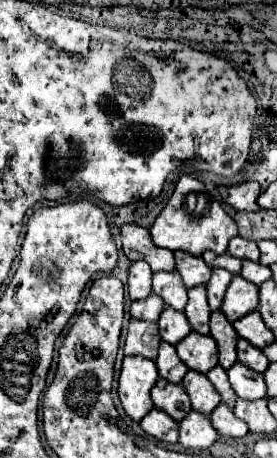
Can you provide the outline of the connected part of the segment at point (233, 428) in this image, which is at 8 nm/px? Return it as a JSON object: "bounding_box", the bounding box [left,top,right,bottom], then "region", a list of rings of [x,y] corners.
{"bounding_box":[210,402,248,436],"region":[[[220,402],[220,406],[210,414],[210,420],[214,424],[214,428],[218,430],[218,434],[222,436],[246,436],[248,434],[248,426],[246,422],[242,422],[240,418],[234,416],[234,412],[226,406],[226,402]]]}

